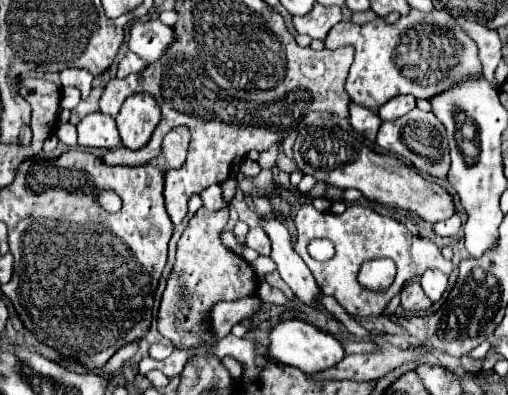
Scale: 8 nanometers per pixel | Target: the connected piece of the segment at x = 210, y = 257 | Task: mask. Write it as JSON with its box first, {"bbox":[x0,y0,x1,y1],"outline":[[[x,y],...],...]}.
{"bbox":[157,177,259,351],"outline":[[[229,177],[221,184],[225,206],[217,213],[209,213],[201,207],[189,221],[177,243],[177,259],[173,271],[167,279],[167,287],[159,307],[159,323],[157,329],[163,337],[167,337],[173,347],[181,351],[195,351],[199,345],[215,345],[219,339],[211,331],[209,311],[219,301],[233,301],[253,295],[259,289],[257,275],[253,267],[231,249],[221,243],[221,233],[229,219],[228,206],[235,196],[234,177]]]}

